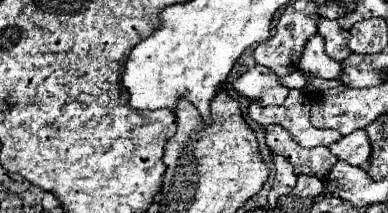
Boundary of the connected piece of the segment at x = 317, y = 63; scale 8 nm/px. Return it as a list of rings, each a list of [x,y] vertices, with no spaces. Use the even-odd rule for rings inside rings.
[[[316,34],[316,36],[312,36],[312,40],[308,40],[298,68],[302,72],[308,72],[318,78],[338,78],[342,74],[342,62],[334,60],[326,54],[324,38],[320,34]]]

